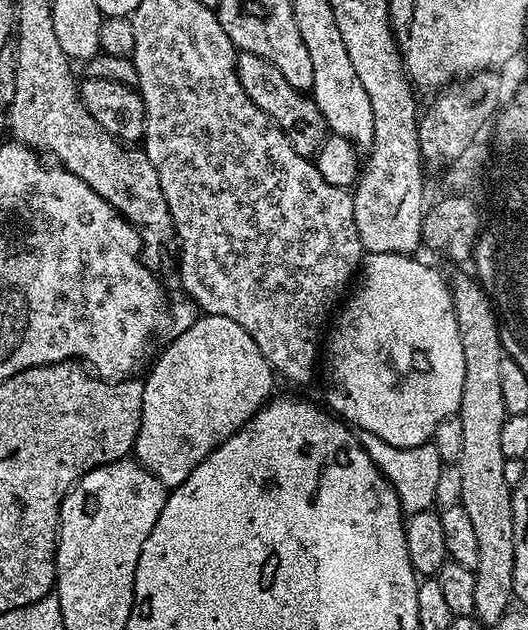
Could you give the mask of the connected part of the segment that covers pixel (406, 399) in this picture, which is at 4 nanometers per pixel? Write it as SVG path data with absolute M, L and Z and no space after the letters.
M367 252L364 255L363 263L359 265L357 279L354 281L349 295L342 301L341 307L338 309L339 317L337 317L338 312L334 317L335 325L333 325L333 320L330 327L326 329L325 343L321 348L321 368L323 364L323 376L327 379L326 407L340 420L350 425L352 429L358 430L360 433L377 434L377 438L381 438L381 442L389 442L389 446L398 448L412 448L428 443L434 437L437 426L441 422L445 422L445 418L458 413L461 406L461 390L464 386L464 354L461 350L461 334L457 330L455 307L451 302L451 288L443 281L443 276L437 269L430 268L429 265L422 264L421 261L415 259L419 258L392 252Z

